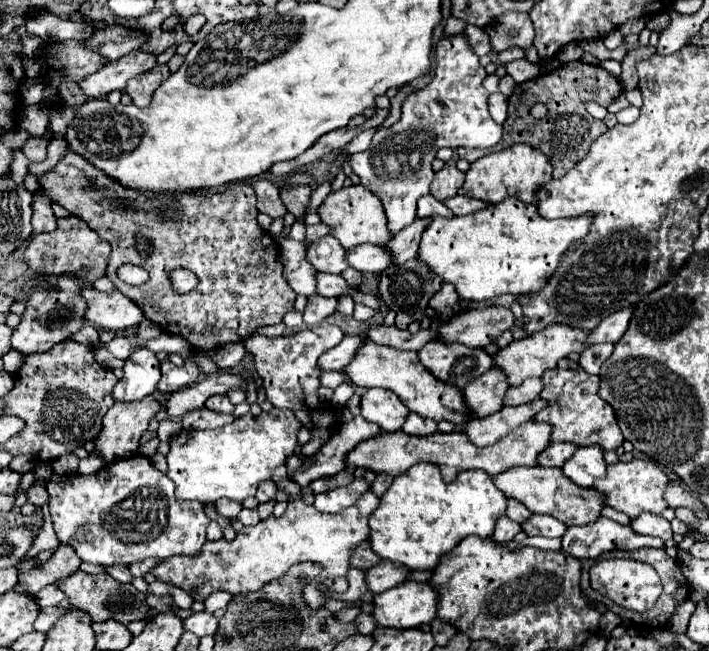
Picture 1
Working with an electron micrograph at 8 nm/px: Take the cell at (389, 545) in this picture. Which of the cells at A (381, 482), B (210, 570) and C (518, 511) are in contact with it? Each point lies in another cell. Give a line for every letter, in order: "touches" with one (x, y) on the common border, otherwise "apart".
A: touches (387, 488)
B: touches (370, 515)
C: touches (505, 506)

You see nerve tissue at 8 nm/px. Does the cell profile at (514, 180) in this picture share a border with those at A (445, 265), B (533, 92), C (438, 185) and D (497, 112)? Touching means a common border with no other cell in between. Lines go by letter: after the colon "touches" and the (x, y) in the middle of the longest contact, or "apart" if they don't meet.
A: touches (514, 198)
B: touches (535, 149)
C: touches (461, 184)
D: apart

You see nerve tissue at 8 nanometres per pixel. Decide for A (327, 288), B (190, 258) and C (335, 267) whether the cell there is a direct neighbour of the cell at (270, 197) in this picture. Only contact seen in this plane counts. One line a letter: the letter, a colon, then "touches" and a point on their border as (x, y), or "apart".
A: apart
B: touches (256, 197)
C: apart

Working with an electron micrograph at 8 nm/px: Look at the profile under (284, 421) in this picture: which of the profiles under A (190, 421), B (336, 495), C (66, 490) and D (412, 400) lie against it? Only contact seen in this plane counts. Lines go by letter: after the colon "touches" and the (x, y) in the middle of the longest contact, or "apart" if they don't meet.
A: touches (209, 429)
B: apart
C: touches (174, 492)
D: apart

